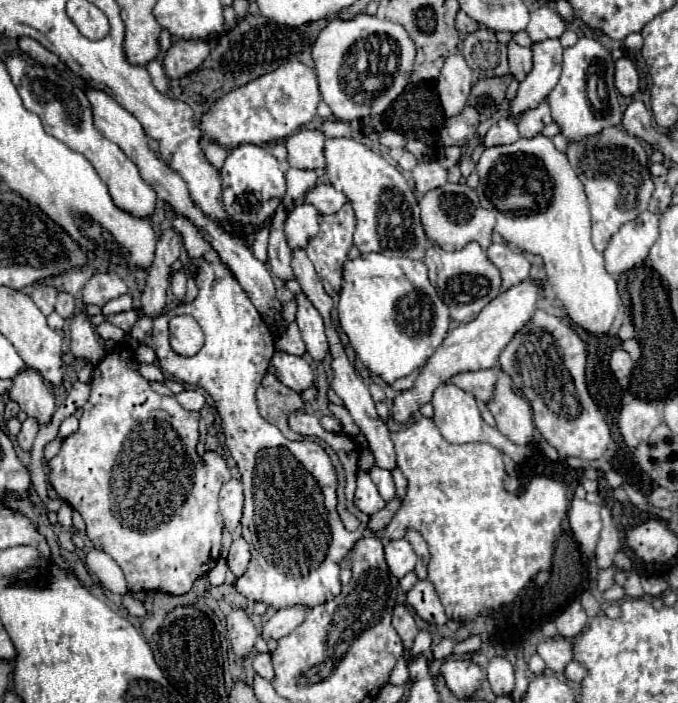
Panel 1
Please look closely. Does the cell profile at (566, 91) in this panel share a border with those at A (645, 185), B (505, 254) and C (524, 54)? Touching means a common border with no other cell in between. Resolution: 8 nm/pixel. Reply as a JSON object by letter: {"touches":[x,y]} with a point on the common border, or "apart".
{"A":{"touches":[594,135]},"B":"apart","C":"apart"}

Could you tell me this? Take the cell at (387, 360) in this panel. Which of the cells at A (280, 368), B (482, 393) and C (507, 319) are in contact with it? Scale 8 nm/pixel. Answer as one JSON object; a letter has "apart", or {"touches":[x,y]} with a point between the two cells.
{"A":"apart","B":"apart","C":{"touches":[437,348]}}

